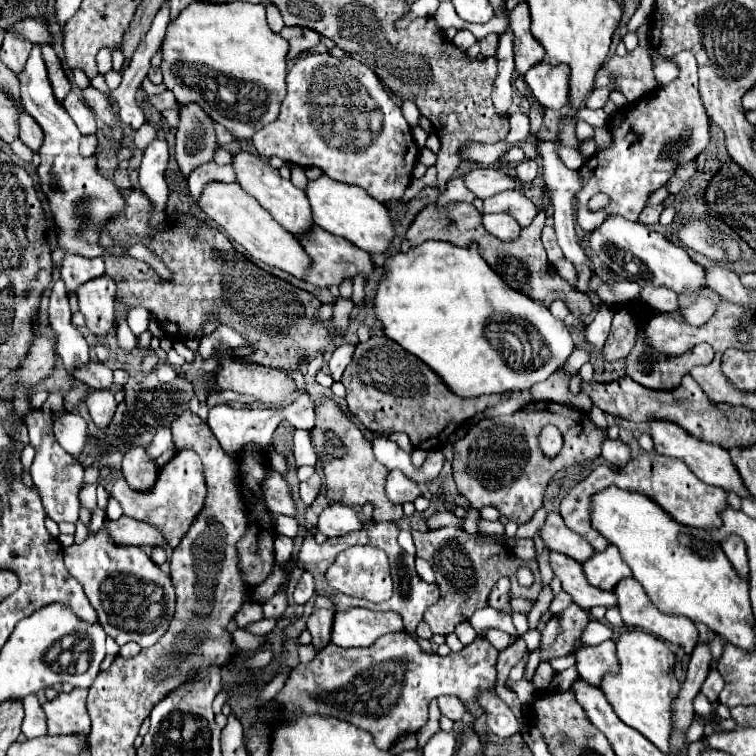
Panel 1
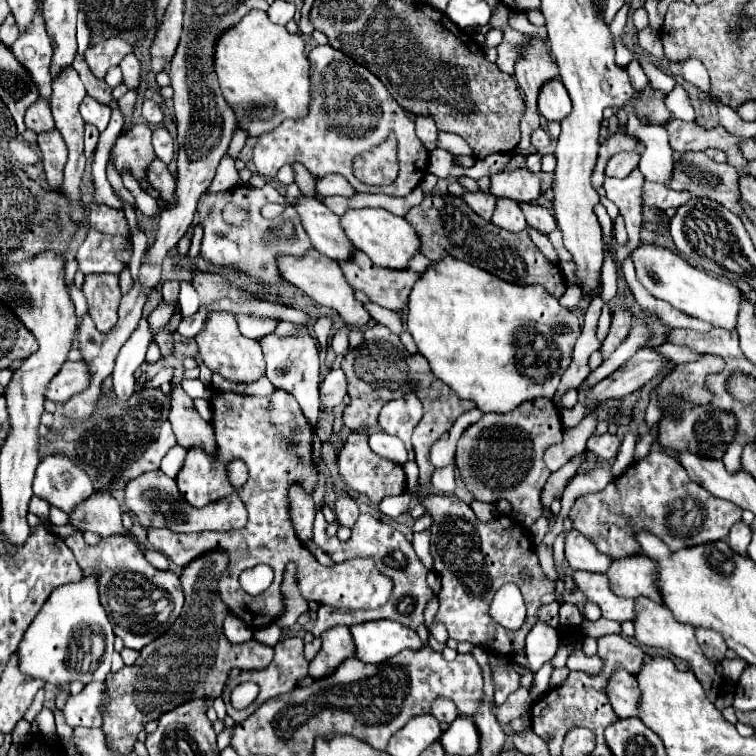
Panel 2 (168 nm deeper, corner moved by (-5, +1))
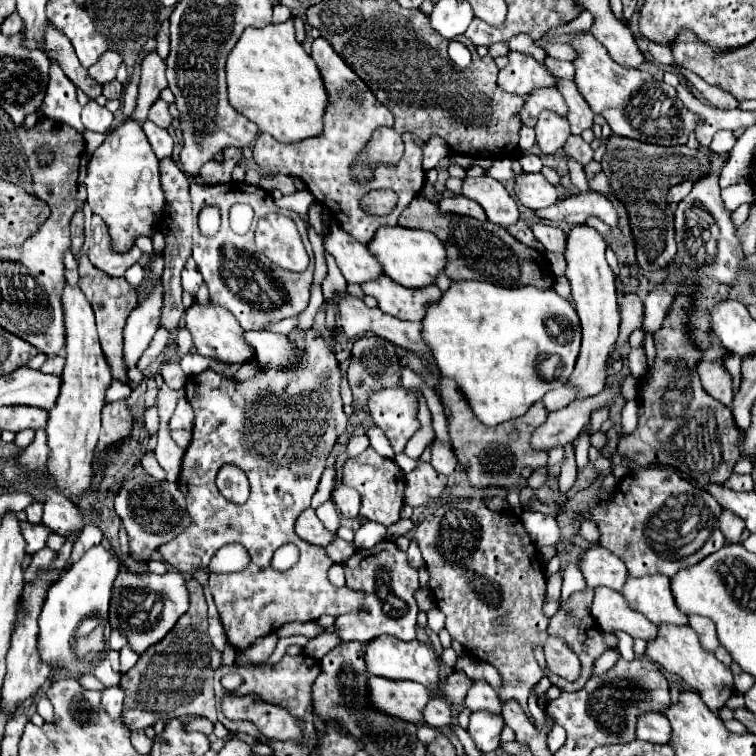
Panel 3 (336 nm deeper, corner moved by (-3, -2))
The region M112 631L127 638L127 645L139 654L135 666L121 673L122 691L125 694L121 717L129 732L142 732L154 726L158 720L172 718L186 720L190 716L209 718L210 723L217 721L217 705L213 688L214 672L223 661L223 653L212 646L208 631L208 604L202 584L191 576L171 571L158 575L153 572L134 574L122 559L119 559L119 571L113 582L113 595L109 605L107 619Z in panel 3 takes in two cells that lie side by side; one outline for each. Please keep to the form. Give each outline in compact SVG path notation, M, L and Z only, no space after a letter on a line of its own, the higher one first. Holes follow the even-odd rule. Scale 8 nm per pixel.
M122 559L113 582L113 595L109 605L108 621L112 631L127 638L127 645L137 654L142 654L156 642L161 642L189 607L187 576L171 571L158 575L153 572L134 574Z
M188 576L188 611L178 619L161 642L156 642L139 655L135 666L121 673L122 691L125 694L121 717L129 732L142 732L158 720L172 718L186 720L190 716L217 721L217 705L213 688L214 672L223 661L223 653L212 646L208 631L208 604L202 584Z

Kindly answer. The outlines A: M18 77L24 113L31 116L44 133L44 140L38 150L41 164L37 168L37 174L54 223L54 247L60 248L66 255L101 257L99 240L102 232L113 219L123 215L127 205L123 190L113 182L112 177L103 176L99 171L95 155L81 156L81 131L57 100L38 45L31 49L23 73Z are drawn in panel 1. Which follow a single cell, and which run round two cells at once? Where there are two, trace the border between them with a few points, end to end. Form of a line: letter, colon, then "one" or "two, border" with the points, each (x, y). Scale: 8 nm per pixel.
A: one

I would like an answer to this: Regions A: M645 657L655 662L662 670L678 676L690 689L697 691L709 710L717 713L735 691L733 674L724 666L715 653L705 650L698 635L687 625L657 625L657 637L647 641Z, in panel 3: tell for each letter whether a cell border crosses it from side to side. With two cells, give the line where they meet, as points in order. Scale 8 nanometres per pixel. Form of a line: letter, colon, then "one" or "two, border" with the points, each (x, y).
A: one

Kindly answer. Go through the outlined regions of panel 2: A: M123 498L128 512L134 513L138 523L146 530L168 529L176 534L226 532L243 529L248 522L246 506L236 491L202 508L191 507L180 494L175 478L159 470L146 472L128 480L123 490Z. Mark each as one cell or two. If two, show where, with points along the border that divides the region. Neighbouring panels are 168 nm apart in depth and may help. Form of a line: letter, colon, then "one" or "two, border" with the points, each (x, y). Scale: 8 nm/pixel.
A: one

